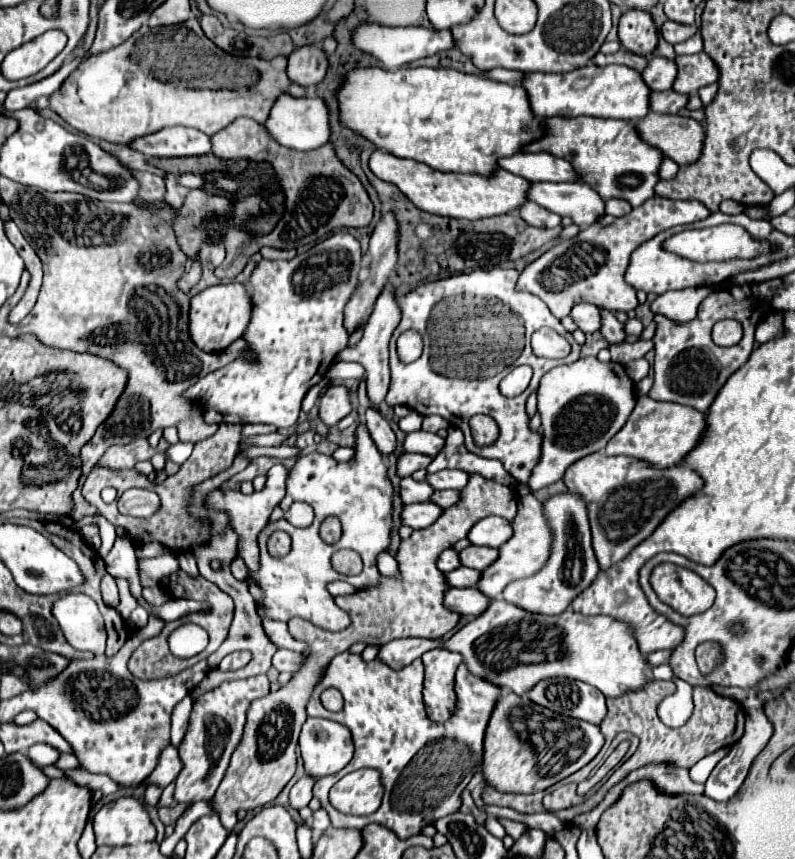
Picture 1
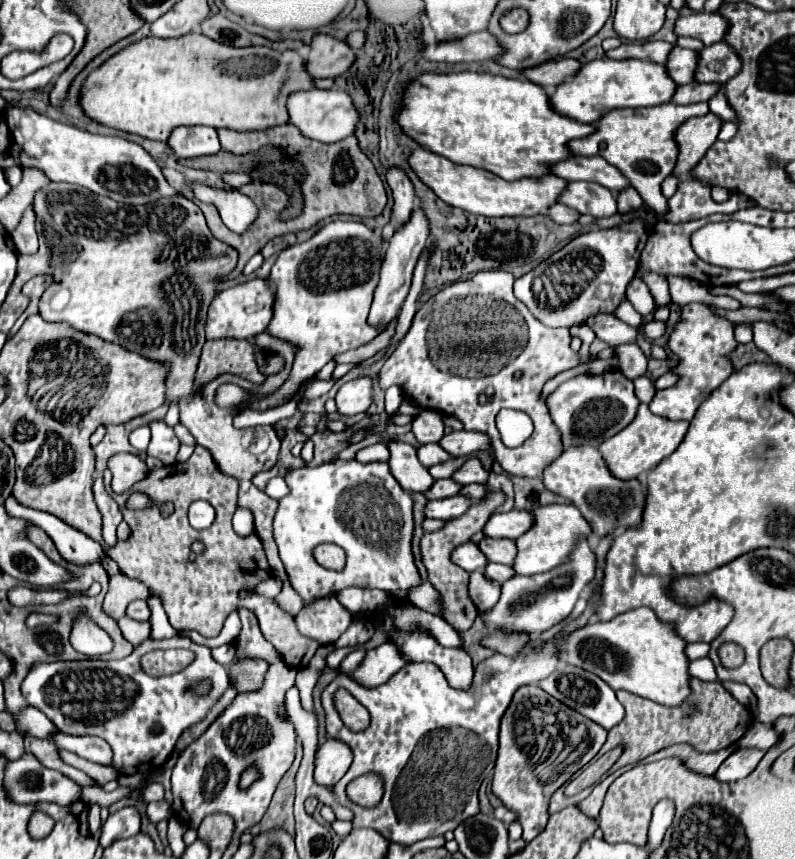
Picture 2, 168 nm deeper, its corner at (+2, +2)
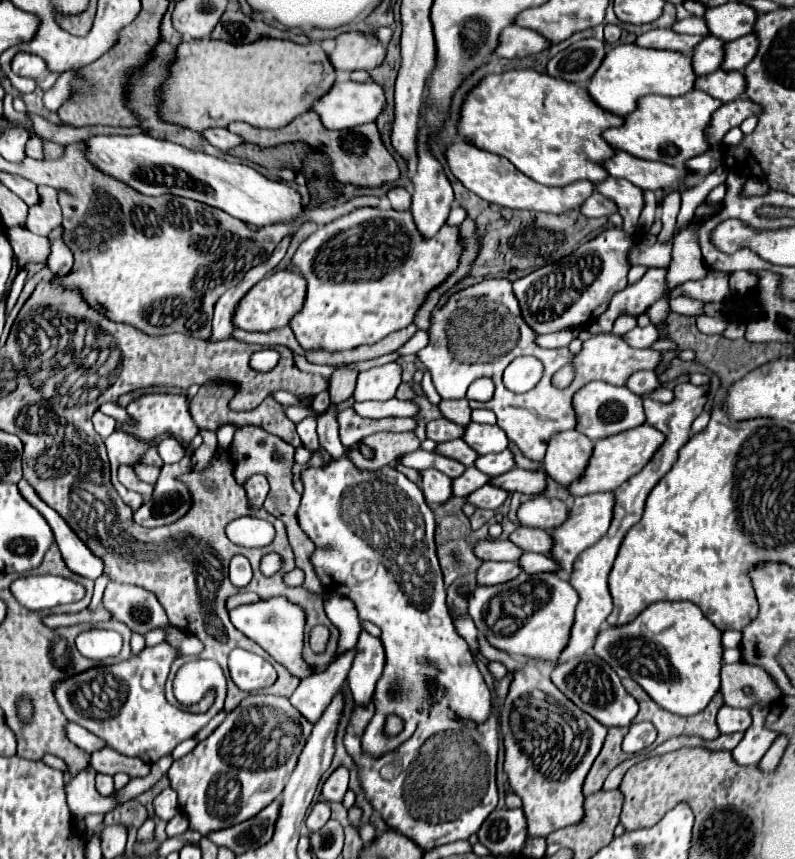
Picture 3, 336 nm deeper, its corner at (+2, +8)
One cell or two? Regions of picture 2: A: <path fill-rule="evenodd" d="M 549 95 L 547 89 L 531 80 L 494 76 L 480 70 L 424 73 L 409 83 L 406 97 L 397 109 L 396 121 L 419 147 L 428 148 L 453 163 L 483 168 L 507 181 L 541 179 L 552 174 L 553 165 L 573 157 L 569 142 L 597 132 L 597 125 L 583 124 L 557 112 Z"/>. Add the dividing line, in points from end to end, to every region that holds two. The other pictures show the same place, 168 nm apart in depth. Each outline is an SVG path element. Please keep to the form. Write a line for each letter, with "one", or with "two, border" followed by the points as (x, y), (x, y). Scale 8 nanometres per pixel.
A: one

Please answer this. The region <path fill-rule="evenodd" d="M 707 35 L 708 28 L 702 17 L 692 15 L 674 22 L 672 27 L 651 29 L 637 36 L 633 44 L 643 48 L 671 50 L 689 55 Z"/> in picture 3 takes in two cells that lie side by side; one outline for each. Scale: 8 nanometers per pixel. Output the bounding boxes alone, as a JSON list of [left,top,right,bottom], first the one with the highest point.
[[671,16,708,36],[635,28,703,54]]

